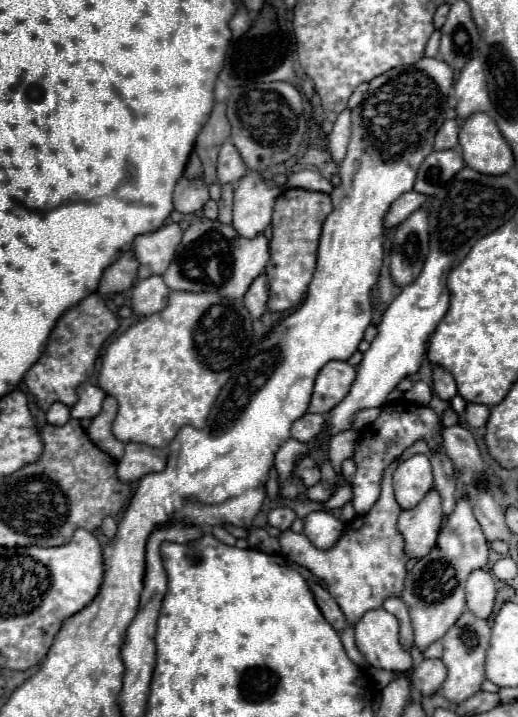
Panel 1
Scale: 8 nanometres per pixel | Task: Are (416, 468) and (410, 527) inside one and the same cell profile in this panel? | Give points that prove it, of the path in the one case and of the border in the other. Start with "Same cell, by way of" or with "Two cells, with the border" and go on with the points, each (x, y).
Two cells, with the border (402, 510), (413, 509), (413, 507), (419, 505), (425, 498), (425, 495), (434, 488)

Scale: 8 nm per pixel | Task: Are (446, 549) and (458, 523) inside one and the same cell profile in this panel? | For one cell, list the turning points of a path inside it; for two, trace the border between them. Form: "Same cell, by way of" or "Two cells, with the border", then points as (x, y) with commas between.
Same cell, by way of (446, 534)

